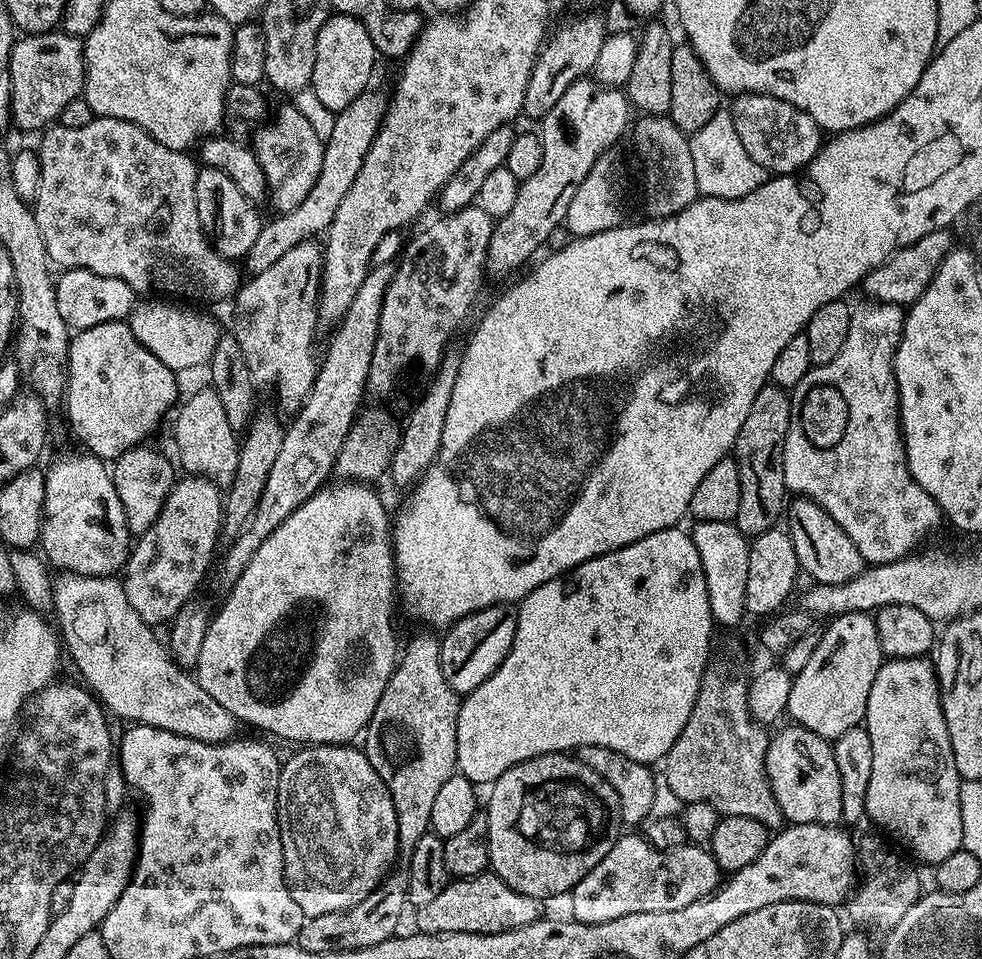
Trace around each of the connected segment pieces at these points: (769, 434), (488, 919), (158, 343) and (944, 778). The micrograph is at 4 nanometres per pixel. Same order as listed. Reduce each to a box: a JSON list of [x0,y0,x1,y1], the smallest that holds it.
[[734,382,791,538],[415,871,545,936],[126,298,222,368],[864,658,963,866]]

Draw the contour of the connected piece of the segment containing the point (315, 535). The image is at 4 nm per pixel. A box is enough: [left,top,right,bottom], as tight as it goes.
[194,482,398,746]

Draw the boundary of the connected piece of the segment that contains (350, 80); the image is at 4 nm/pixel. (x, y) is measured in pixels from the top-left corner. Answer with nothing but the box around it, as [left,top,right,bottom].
[311,15,378,113]

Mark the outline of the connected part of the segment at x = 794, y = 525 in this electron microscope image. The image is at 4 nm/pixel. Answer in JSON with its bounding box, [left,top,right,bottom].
[786,498,866,584]

